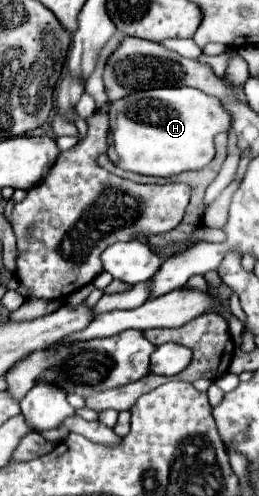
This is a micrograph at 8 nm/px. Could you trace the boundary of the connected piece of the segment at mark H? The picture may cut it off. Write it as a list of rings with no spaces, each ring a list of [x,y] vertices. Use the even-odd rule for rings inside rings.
[[[196,88],[134,92],[112,102],[108,118],[108,158],[128,172],[162,178],[208,166],[214,158],[214,136],[230,130],[230,116],[218,100]]]

